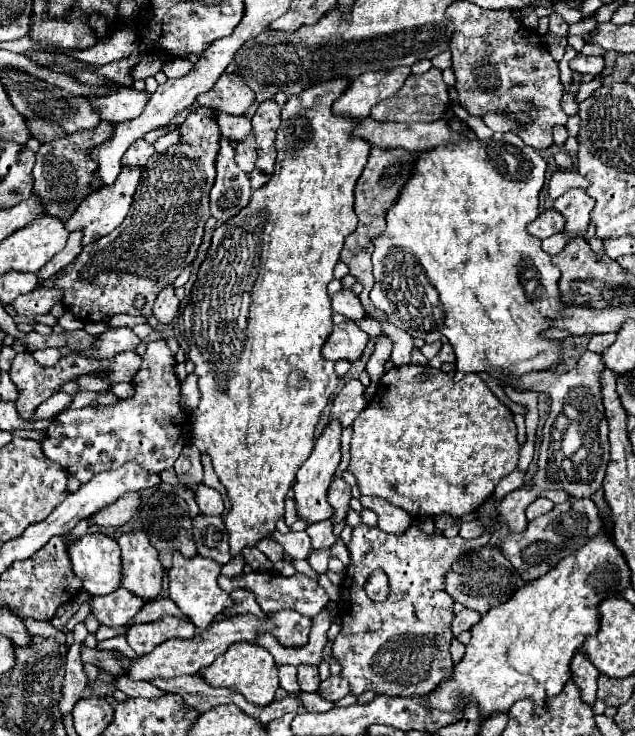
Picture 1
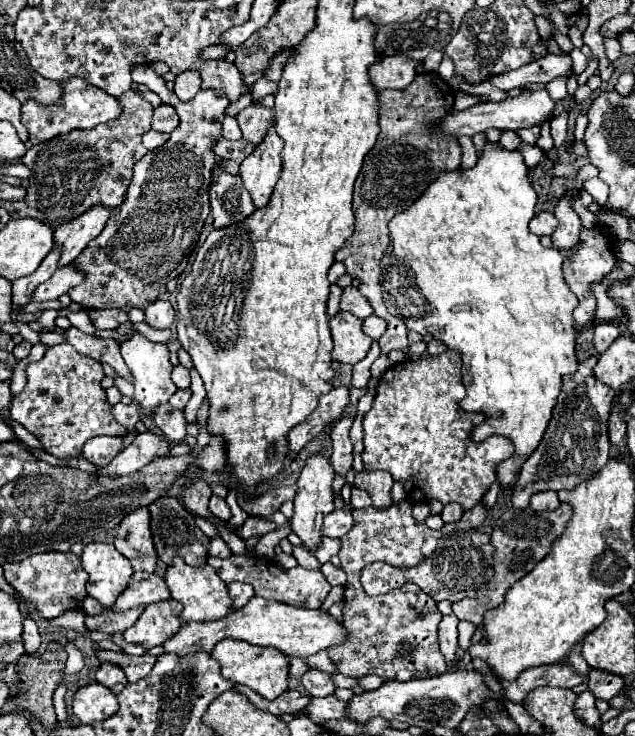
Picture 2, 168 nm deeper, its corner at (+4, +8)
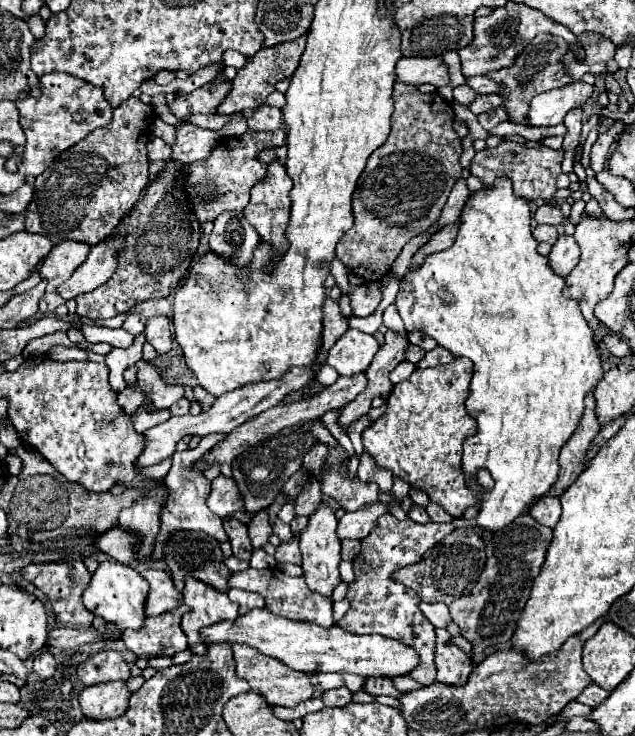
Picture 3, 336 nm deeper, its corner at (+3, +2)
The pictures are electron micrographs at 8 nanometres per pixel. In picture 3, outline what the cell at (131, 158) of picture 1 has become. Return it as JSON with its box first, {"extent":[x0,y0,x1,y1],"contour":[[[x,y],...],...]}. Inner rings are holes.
{"extent":[24,97,152,245],"contour":[[[130,97],[114,109],[108,127],[92,131],[82,143],[60,155],[34,181],[34,199],[24,213],[26,231],[46,235],[54,245],[66,239],[96,245],[110,235],[148,185],[146,143],[152,119],[150,105]]]}

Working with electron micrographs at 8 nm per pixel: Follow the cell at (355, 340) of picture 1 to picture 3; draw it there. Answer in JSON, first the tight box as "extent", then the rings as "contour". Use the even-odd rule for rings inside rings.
{"extent":[326,329,380,375],"contour":[[[348,329],[336,345],[328,351],[326,363],[338,371],[338,375],[356,375],[366,371],[372,363],[376,351],[380,349],[374,335],[362,333],[358,329]]]}

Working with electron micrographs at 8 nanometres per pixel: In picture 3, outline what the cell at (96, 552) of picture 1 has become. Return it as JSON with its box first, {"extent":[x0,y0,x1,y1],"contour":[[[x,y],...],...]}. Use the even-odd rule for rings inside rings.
{"extent":[82,561,148,631],"contour":[[[104,561],[98,565],[82,597],[84,597],[86,609],[94,617],[102,617],[106,623],[116,625],[120,631],[126,631],[126,629],[138,631],[138,627],[142,627],[146,619],[146,613],[144,613],[146,595],[148,595],[148,583],[136,569],[122,565],[118,561]]]}

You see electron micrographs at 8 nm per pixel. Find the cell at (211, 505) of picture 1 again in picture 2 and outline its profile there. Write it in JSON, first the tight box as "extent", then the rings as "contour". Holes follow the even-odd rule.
{"extent":[209,495,231,521],"contour":[[[211,495],[211,499],[209,499],[209,511],[211,511],[215,517],[223,519],[223,521],[227,521],[227,519],[231,517],[231,511],[229,511],[227,503],[225,503],[221,497],[217,497],[217,495]]]}

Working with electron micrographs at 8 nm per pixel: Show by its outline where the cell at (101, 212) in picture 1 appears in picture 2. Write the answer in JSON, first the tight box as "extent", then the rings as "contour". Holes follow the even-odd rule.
{"extent":[55,205,113,267],"contour":[[[93,205],[93,209],[77,217],[77,221],[67,221],[55,229],[55,245],[63,245],[59,267],[69,265],[87,247],[87,243],[103,231],[111,213],[113,209],[105,209],[105,205]]]}

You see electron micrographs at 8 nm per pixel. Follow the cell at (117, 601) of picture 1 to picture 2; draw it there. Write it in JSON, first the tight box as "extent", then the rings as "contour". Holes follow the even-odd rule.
{"extent":[111,573,171,611],"contour":[[[133,573],[129,585],[123,589],[121,597],[117,597],[111,611],[127,611],[139,605],[165,601],[169,597],[171,595],[165,581],[155,573]]]}

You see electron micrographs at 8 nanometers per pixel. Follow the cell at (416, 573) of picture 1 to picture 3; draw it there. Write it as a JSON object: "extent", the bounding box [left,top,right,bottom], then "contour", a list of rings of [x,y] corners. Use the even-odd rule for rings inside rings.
{"extent":[338,513,454,685],"contour":[[[390,513],[382,515],[378,519],[378,527],[370,533],[368,539],[362,541],[362,549],[358,557],[354,559],[354,573],[356,581],[350,583],[348,589],[348,601],[350,609],[346,615],[338,621],[342,629],[350,633],[378,633],[384,637],[398,639],[418,651],[422,655],[422,663],[408,675],[416,679],[422,685],[430,685],[436,679],[436,667],[434,667],[434,625],[422,615],[418,609],[418,595],[410,591],[406,585],[398,585],[392,575],[394,571],[402,569],[404,565],[412,565],[422,559],[422,555],[432,549],[438,541],[442,541],[446,535],[454,531],[452,523],[416,523],[412,519],[396,519]]]}

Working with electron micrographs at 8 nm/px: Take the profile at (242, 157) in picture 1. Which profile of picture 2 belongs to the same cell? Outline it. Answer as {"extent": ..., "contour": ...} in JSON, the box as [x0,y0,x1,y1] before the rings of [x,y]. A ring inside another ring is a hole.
{"extent":[237,105,273,145],"contour":[[[251,105],[237,115],[237,121],[243,131],[243,139],[249,141],[251,145],[259,145],[267,129],[273,125],[273,111],[263,105]]]}

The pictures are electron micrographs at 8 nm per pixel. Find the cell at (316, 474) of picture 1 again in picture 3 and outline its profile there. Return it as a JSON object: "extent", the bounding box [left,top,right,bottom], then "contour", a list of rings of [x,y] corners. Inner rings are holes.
{"extent":[300,505,340,597],"contour":[[[320,505],[308,521],[308,527],[302,531],[300,535],[300,551],[302,551],[302,569],[304,569],[304,579],[310,587],[310,591],[320,593],[324,597],[332,597],[334,587],[338,587],[340,573],[338,573],[338,565],[340,565],[340,539],[336,535],[336,517],[334,511],[328,505]]]}

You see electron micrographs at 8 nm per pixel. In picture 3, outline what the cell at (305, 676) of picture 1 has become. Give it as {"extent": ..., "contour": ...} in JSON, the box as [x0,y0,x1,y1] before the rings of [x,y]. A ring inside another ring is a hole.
{"extent":[324,687,352,707],"contour":[[[346,687],[340,689],[332,689],[324,693],[324,703],[328,707],[346,707],[348,703],[352,703],[352,693]]]}

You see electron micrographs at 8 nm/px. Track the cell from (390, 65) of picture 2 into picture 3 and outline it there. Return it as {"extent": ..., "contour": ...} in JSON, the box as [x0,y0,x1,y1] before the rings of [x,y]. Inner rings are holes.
{"extent":[396,57,450,87],"contour":[[[404,57],[396,65],[398,81],[422,85],[430,83],[434,87],[444,87],[450,83],[448,65],[438,57]]]}

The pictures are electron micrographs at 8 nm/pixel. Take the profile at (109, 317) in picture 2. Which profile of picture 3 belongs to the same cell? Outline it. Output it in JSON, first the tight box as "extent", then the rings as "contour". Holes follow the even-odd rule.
{"extent":[122,315,145,336],"contour":[[[130,315],[122,327],[134,336],[138,336],[145,330],[144,323],[136,315]]]}

